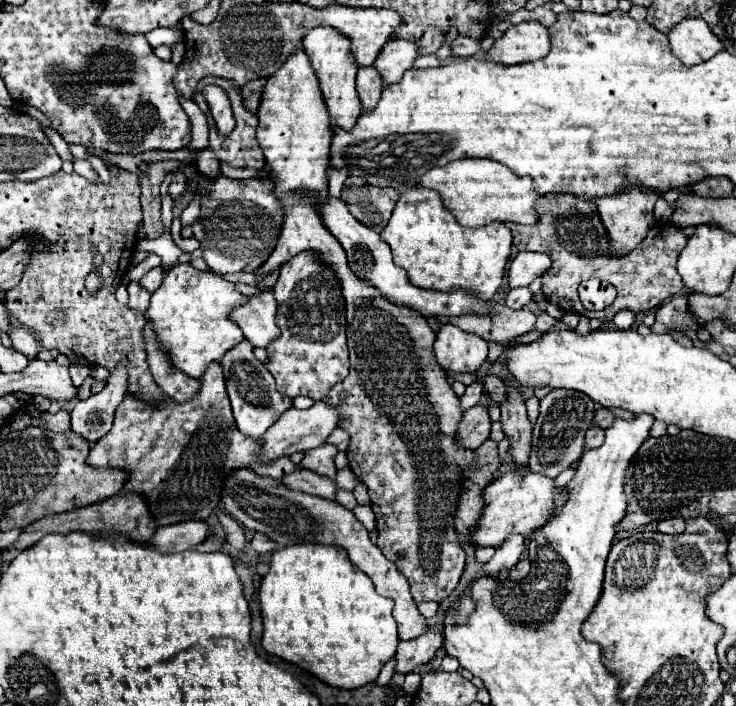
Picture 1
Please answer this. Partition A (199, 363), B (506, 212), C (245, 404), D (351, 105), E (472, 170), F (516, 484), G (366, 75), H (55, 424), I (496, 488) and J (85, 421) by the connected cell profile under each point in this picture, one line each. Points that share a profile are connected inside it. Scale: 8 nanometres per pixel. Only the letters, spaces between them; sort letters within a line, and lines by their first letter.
A
B E
C
D
F I
G
H
J

